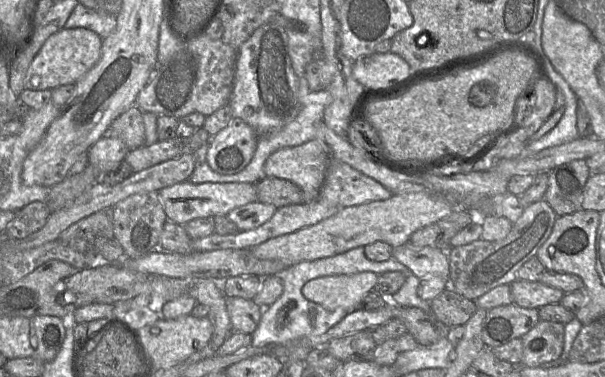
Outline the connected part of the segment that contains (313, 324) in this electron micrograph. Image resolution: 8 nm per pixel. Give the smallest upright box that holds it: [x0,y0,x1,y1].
[252,247,431,346]

